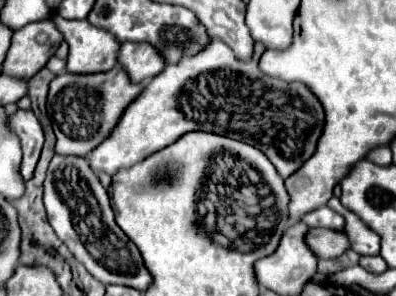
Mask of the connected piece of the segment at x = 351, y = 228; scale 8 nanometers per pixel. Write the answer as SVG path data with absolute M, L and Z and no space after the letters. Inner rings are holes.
M333 196L327 206L345 218L345 232L349 234L351 250L355 250L357 254L379 254L379 236L369 230L353 212L349 212L338 197Z

